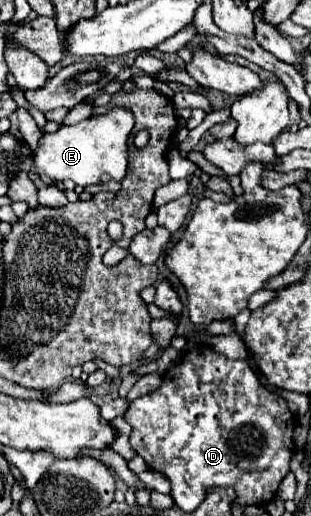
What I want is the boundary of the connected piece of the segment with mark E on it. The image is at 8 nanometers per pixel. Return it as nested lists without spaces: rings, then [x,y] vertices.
[[[117,108],[103,116],[91,116],[75,126],[59,126],[53,134],[43,134],[35,152],[37,174],[47,174],[57,182],[69,178],[79,186],[99,184],[103,174],[121,182],[127,172],[127,138],[133,122],[133,114],[127,108]]]

